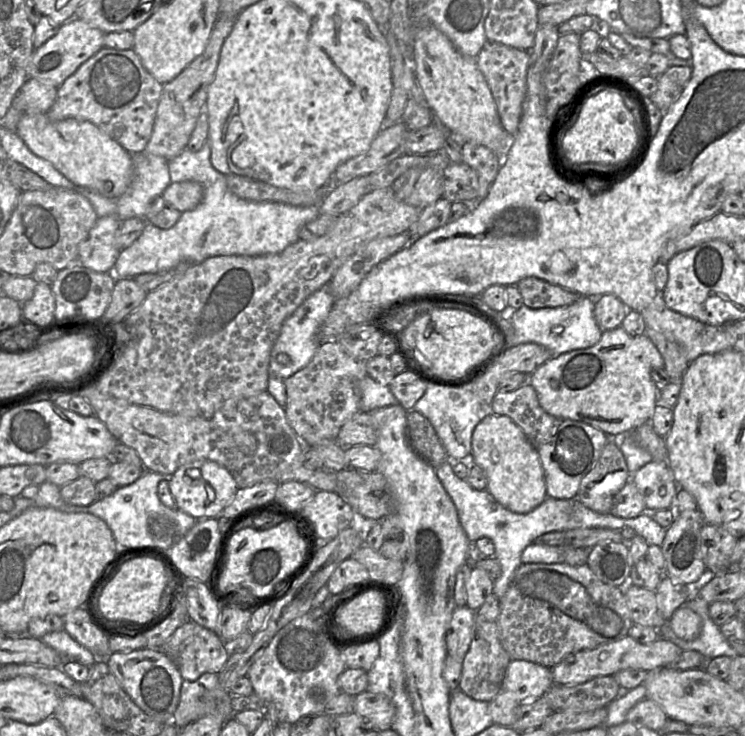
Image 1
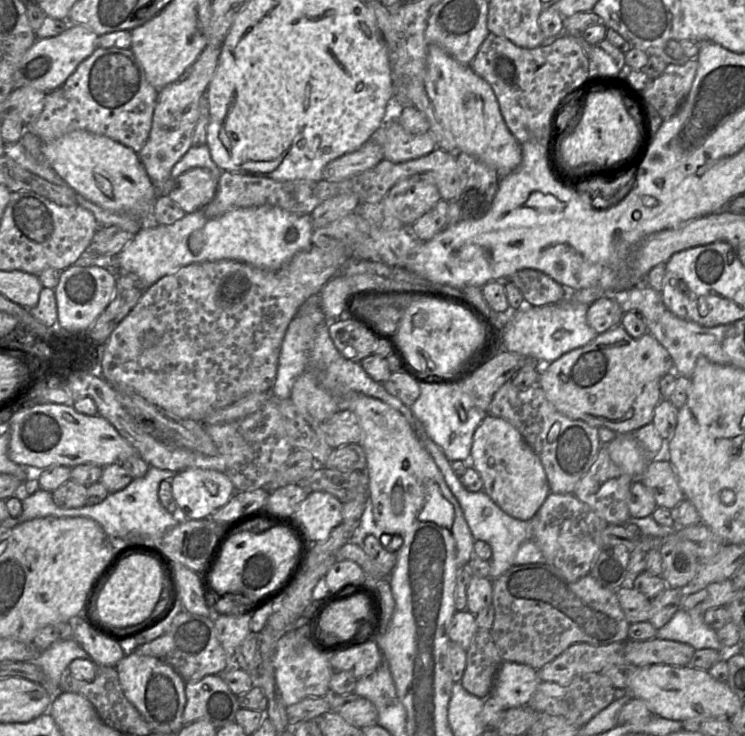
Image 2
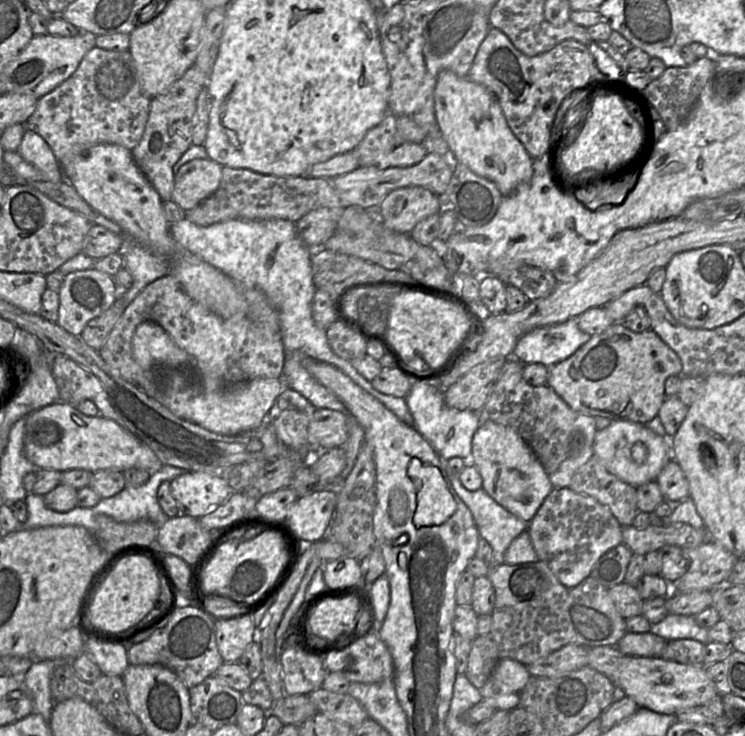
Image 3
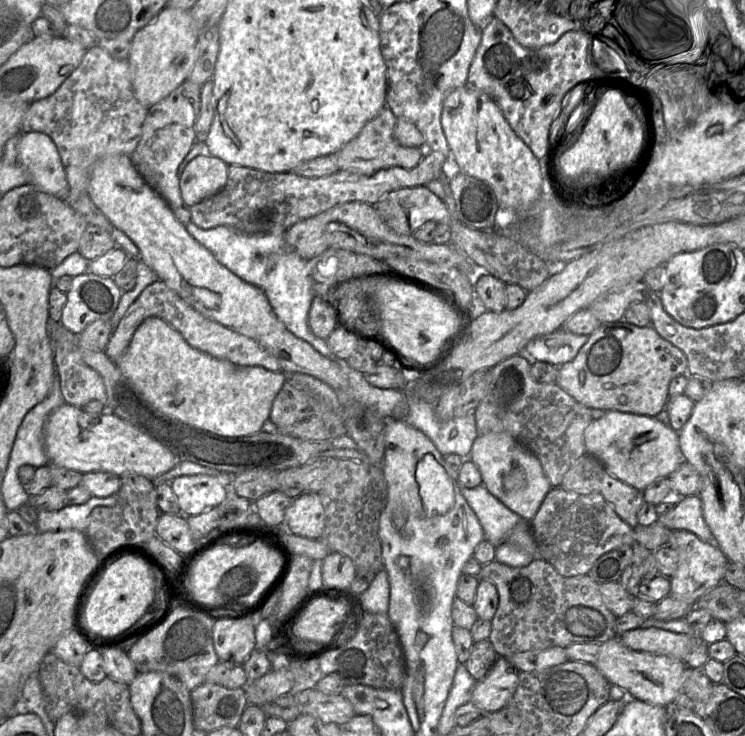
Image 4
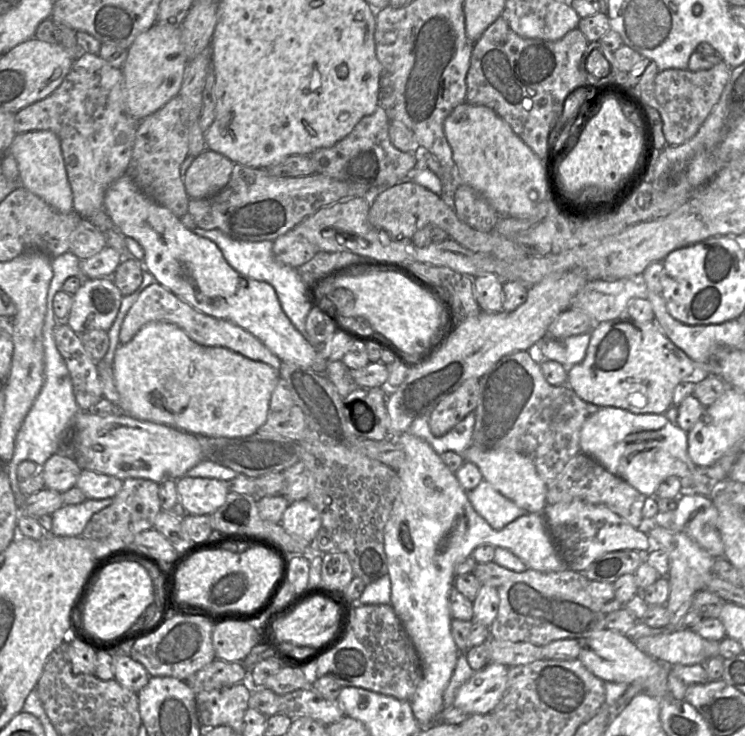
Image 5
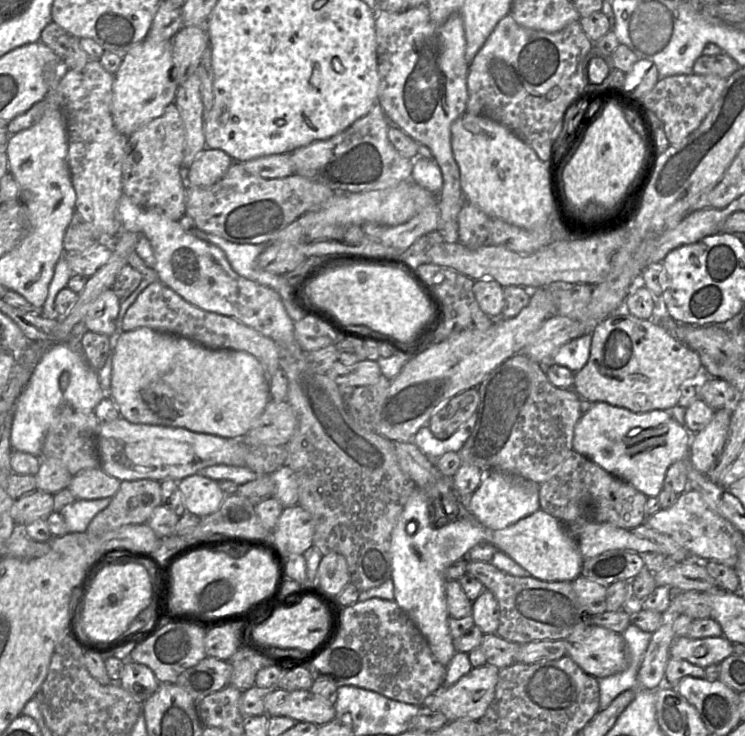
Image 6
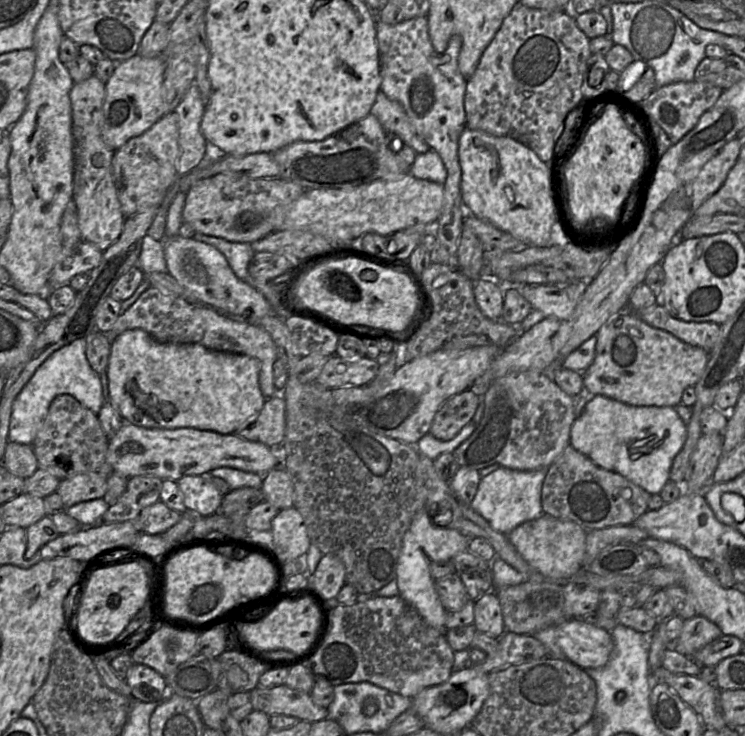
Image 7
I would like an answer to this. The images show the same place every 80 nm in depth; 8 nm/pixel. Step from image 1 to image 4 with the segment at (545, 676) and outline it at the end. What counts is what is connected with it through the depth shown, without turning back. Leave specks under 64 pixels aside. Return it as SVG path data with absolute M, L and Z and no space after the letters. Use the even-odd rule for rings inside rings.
M498 657L487 675L476 682L471 702L484 714L502 710L514 695L518 674L519 671L506 658Z

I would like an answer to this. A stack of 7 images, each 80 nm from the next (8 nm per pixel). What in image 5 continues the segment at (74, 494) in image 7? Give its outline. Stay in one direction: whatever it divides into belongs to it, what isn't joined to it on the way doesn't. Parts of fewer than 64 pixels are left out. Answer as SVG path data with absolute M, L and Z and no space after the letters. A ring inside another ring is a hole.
M83 469L76 487L83 491L88 499L113 498L122 488L123 480L96 471Z

